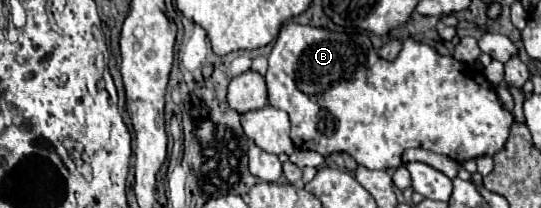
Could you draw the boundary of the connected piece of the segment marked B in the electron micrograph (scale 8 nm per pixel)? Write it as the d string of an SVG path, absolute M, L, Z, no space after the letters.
M285 24L269 54L265 82L269 104L289 114L291 140L299 150L313 150L323 158L329 158L335 152L345 152L369 170L401 166L401 154L407 148L425 148L449 156L455 162L473 160L485 154L493 156L507 142L513 124L513 114L503 108L495 88L479 70L457 62L453 56L441 56L431 46L413 38L403 42L399 56L393 62L385 62L377 56L365 32L349 34L347 50L347 34Z

